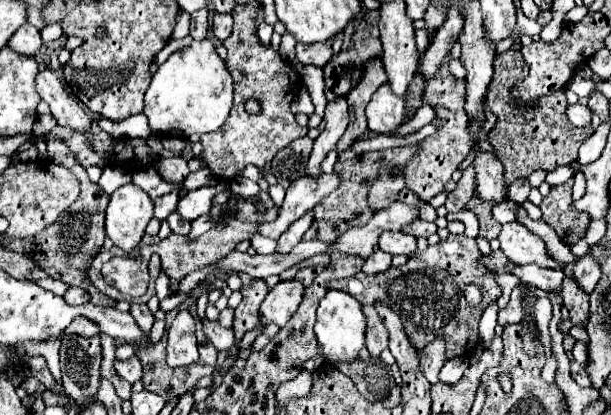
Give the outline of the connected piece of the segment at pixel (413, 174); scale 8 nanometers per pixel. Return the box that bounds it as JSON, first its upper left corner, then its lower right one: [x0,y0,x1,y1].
[404,53,470,201]

